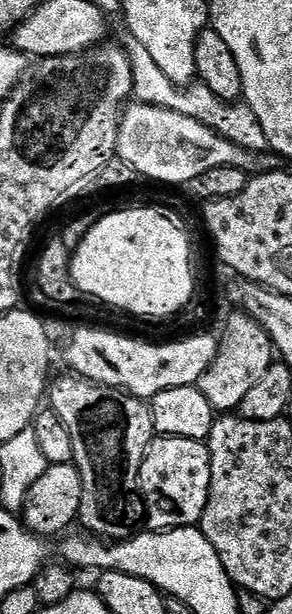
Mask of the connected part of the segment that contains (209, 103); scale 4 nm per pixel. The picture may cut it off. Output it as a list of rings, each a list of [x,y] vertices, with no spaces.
[[[128,30],[122,31],[121,38],[117,40],[118,45],[125,50],[129,56],[132,66],[132,97],[141,104],[155,105],[163,109],[175,110],[176,113],[185,114],[189,118],[195,118],[209,129],[214,129],[220,136],[235,142],[240,148],[249,149],[252,152],[264,152],[268,147],[266,135],[259,118],[244,102],[225,101],[212,94],[202,82],[195,80],[188,85],[173,83],[167,78],[167,74],[159,69],[152,61],[151,54],[145,49],[143,42],[135,38]]]

